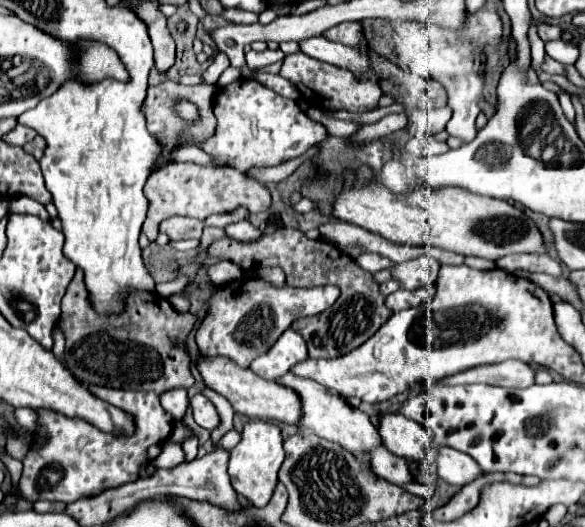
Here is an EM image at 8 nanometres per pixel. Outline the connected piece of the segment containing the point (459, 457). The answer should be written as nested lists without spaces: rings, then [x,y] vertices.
[[[435,446],[435,464],[437,474],[455,486],[465,486],[483,474],[471,456],[449,446]]]

